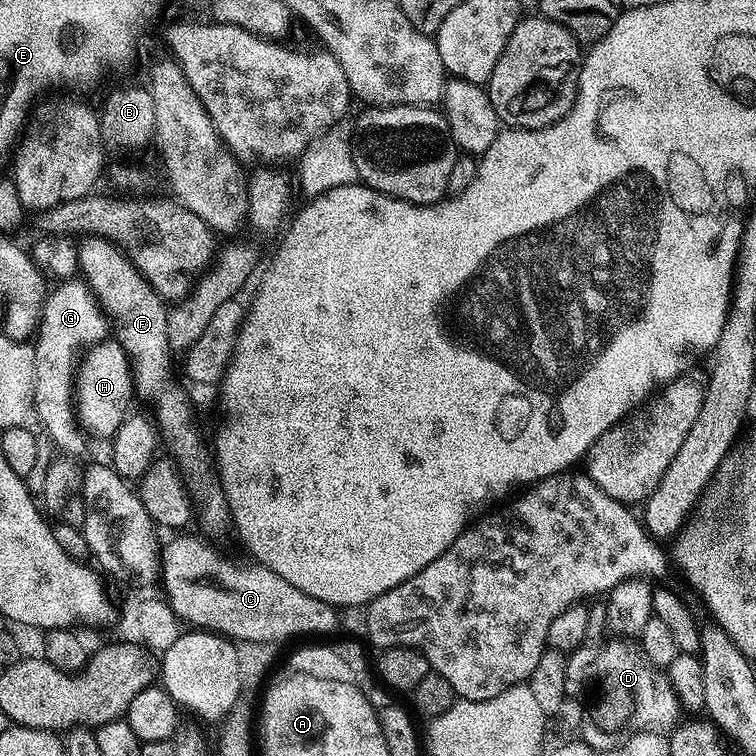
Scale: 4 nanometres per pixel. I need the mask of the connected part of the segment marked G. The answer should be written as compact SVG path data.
M68 278L59 284L61 285L58 288L53 291L51 289L45 297L43 314L40 318L40 323L37 325L32 344L35 352L35 392L33 394L33 402L36 418L39 424L41 422L49 438L60 452L48 466L47 464L45 465L44 471L46 470L46 472L42 480L40 498L45 511L50 514L51 512L61 513L68 501L73 499L73 496L83 487L86 474L81 464L86 452L86 440L76 407L76 379L81 356L91 350L91 348L103 343L110 334L109 317L98 303L96 295L88 287L87 281L80 278Z

